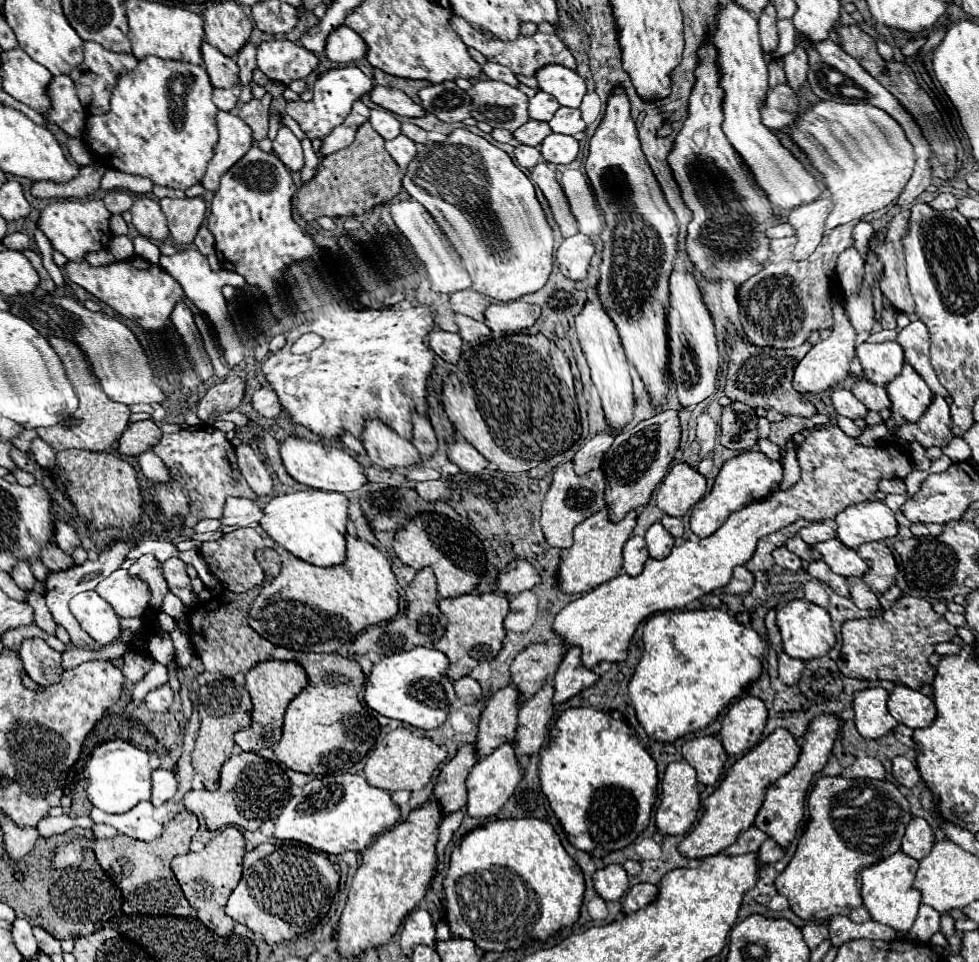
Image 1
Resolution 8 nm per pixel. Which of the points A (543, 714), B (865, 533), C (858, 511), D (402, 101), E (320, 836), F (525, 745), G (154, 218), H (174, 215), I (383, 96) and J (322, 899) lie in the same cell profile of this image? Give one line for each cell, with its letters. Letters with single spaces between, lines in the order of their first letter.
A F
B C
D I
E
G
H
J

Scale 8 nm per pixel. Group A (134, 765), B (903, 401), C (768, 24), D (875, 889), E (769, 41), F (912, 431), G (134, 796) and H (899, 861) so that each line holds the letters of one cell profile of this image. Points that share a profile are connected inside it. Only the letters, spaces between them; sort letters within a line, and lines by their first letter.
A G
B
C E
D H
F

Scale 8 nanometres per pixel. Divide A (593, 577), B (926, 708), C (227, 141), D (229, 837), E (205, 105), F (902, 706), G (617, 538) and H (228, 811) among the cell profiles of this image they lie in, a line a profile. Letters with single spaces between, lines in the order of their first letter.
A G
B F
C
D
E
H

